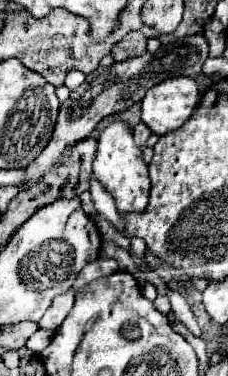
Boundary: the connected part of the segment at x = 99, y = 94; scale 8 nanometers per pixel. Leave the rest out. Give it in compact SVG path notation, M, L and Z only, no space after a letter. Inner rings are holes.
M195 34L195 36L187 36L187 38L171 42L171 44L163 44L155 54L147 52L143 56L133 56L129 60L115 62L109 68L99 66L95 72L91 72L85 78L85 82L77 90L71 92L69 100L65 100L61 104L55 132L53 132L47 148L27 166L25 186L31 184L33 180L39 180L47 170L51 170L51 166L59 160L65 146L87 138L105 116L123 112L129 106L133 106L135 102L139 102L151 86L155 86L167 78L175 78L175 76L197 76L207 60L207 52L209 52L209 46L207 46L205 36Z

